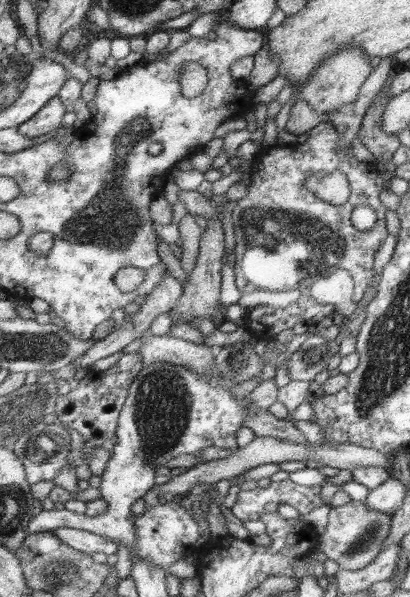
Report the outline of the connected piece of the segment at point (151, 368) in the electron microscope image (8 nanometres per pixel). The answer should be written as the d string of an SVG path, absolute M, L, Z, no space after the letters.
M215 361L211 363L209 376L199 376L189 368L171 363L145 364L129 387L118 419L117 445L111 449L106 470L100 475L100 499L107 502L105 513L79 518L63 509L43 509L30 519L28 534L49 534L60 527L72 527L90 531L129 548L135 546L138 536L131 508L156 486L155 470L158 467L167 466L178 455L195 454L210 446L238 447L236 433L245 427L251 415L251 405L255 407L255 404L249 396L243 402L235 400L235 388L227 384L226 377L215 368Z

